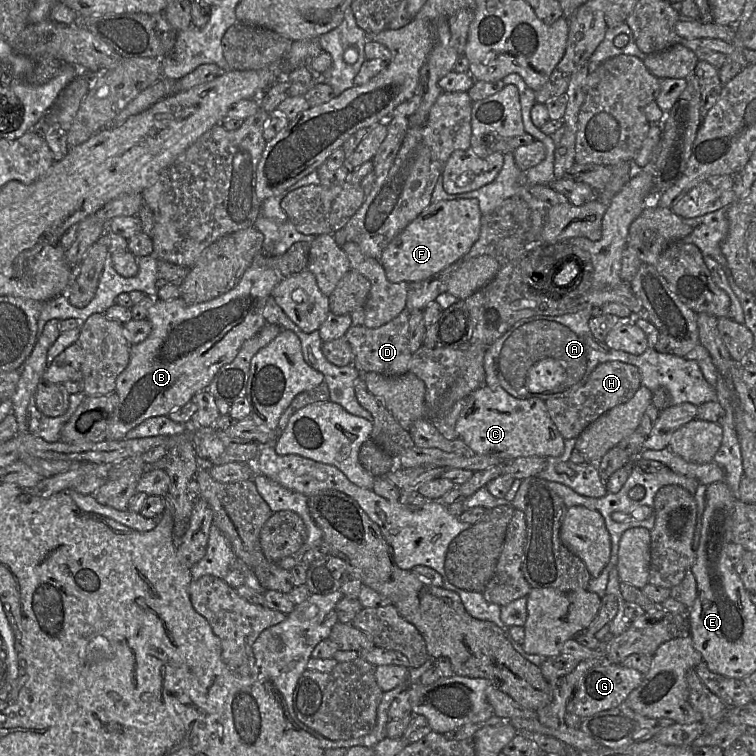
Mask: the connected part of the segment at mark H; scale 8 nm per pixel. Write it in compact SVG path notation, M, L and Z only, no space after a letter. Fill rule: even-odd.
M619 361L604 362L592 371L585 385L572 394L545 400L546 408L562 437L576 439L601 415L630 400L640 386L641 375L636 366Z

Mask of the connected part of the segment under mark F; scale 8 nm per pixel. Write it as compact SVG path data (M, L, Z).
M477 199L431 203L383 250L379 261L387 279L392 283L418 282L460 261L479 238L481 218Z

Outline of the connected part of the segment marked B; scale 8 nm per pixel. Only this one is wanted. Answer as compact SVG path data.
M252 264L231 290L212 300L190 305L182 297L157 299L148 310L150 334L142 342L131 346L129 363L117 377L115 392L119 401L107 426L106 440L124 440L126 434L143 421L168 416L197 393L207 389L220 368L232 362L243 343L264 327L266 321L263 309L266 300L282 278L266 266Z

